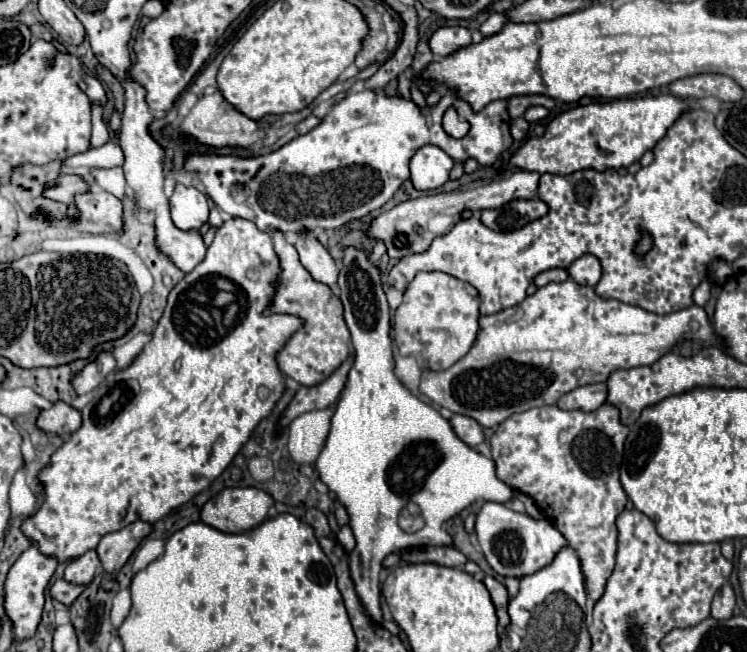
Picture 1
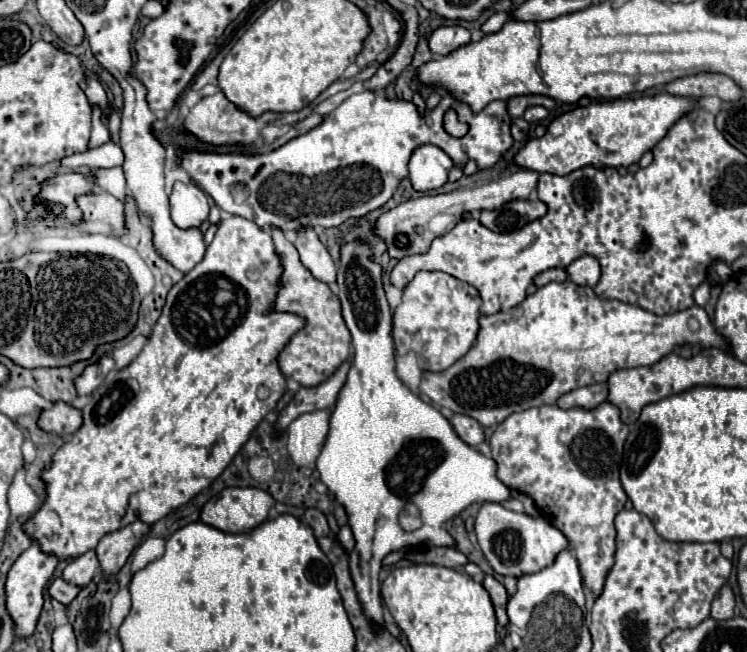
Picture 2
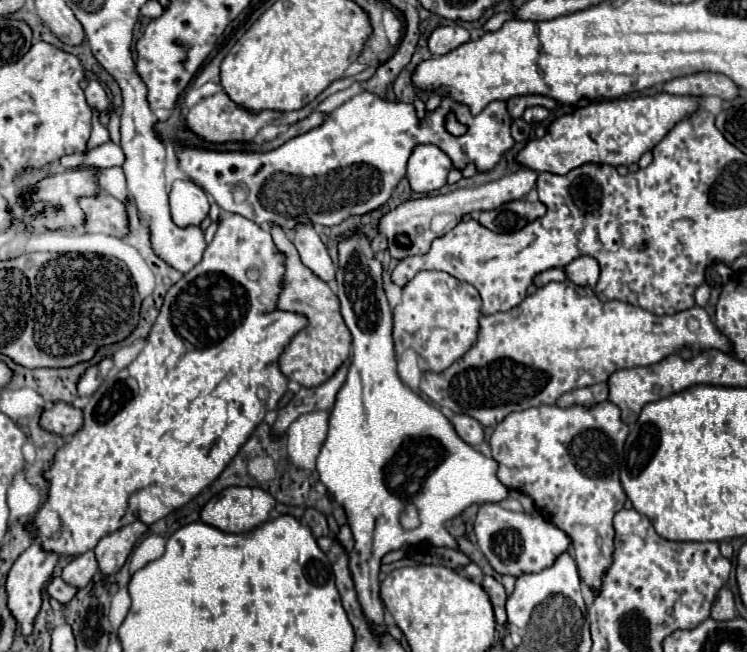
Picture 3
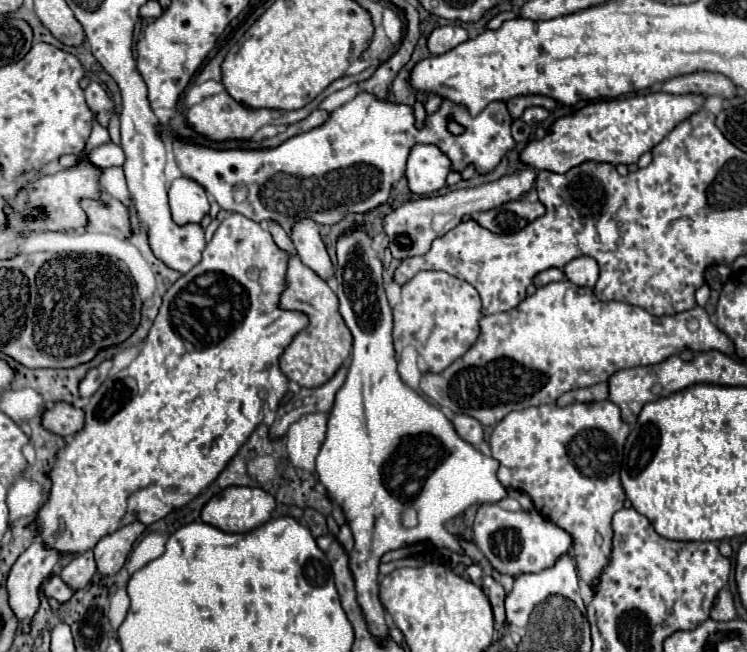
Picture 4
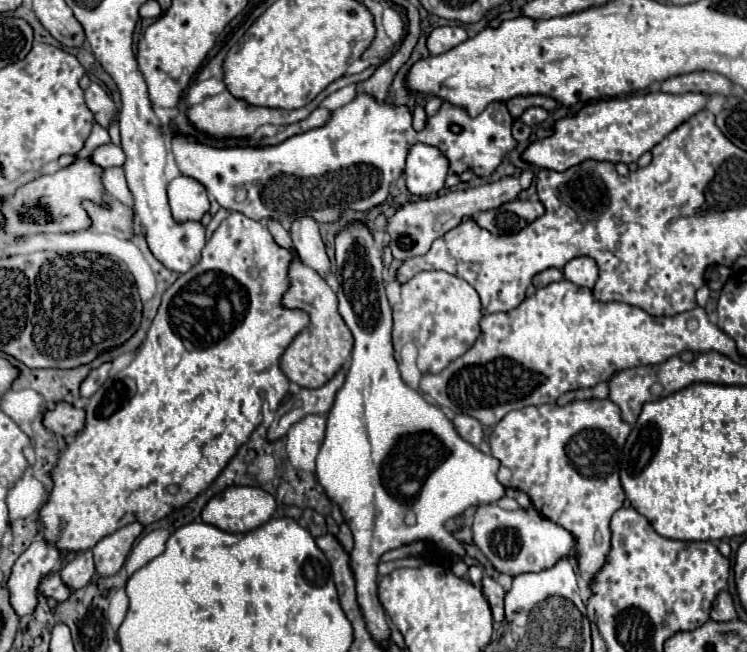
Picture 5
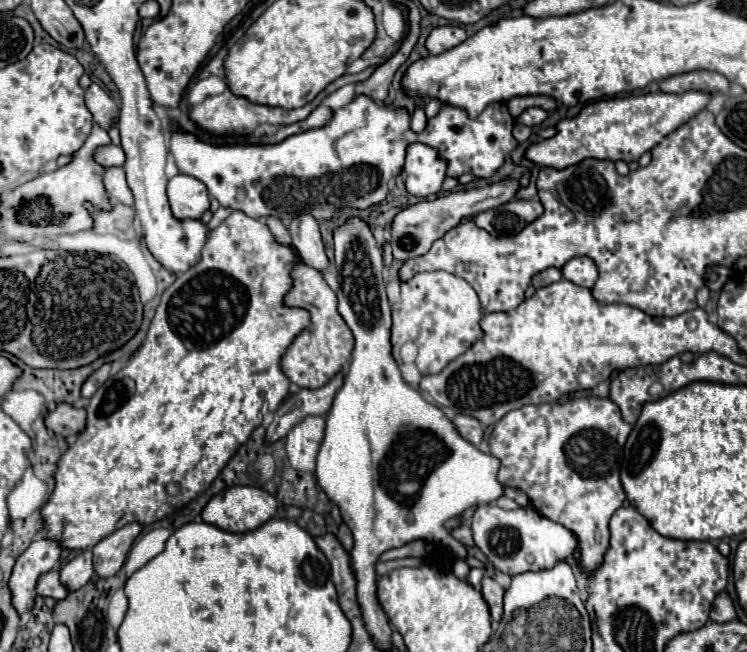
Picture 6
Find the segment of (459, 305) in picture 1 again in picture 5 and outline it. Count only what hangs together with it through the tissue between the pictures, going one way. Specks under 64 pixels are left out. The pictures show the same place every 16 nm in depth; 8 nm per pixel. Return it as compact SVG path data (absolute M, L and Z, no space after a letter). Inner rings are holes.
M420 272L402 284L402 298L392 306L392 344L394 358L400 362L400 348L406 342L418 346L416 364L422 374L438 374L452 360L462 356L482 334L480 330L480 298L476 290L462 278L448 272Z

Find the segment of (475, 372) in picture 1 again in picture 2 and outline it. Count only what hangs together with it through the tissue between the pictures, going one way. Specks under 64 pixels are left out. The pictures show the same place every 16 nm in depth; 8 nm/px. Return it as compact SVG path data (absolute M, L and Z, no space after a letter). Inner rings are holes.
M572 280L550 282L538 288L532 296L526 296L526 300L516 308L482 316L478 338L468 354L464 354L444 372L424 372L420 392L424 392L438 406L466 414L478 420L482 426L494 426L512 412L522 412L542 404L556 404L562 394L574 388L606 382L608 376L620 368L656 364L684 344L698 348L720 348L728 352L728 340L716 332L708 314L700 306L692 306L676 314L656 316L640 306L630 306L620 300L600 300L590 286L578 286Z

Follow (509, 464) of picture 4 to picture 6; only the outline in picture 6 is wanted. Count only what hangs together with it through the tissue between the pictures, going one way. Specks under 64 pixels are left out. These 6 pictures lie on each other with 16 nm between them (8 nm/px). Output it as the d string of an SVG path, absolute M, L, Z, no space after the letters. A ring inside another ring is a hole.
M582 396L570 398L564 404L530 404L512 410L494 426L488 438L492 456L502 462L498 482L502 486L522 490L542 516L560 522L568 530L576 532L580 540L580 570L584 576L586 572L592 572L596 564L600 564L600 556L604 556L604 548L608 548L608 520L626 498L620 484L618 452L622 452L630 430L632 426L622 420L620 408L610 398Z

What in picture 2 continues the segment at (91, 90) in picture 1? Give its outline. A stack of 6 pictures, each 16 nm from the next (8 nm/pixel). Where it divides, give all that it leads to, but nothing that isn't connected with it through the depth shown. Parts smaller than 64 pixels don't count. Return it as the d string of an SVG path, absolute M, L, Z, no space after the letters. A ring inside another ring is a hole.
M86 78L86 82L88 82L88 88L84 92L86 92L86 98L88 98L90 106L98 106L100 110L106 110L110 102L106 98L106 92L104 92L102 84L96 78Z

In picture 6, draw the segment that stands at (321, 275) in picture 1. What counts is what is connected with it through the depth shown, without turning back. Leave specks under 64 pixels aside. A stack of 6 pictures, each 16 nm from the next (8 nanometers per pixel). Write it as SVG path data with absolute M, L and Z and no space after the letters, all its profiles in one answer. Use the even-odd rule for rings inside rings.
M300 214L290 222L288 232L292 236L292 246L296 248L300 260L322 272L328 266L328 258L324 252L316 218L312 214Z

